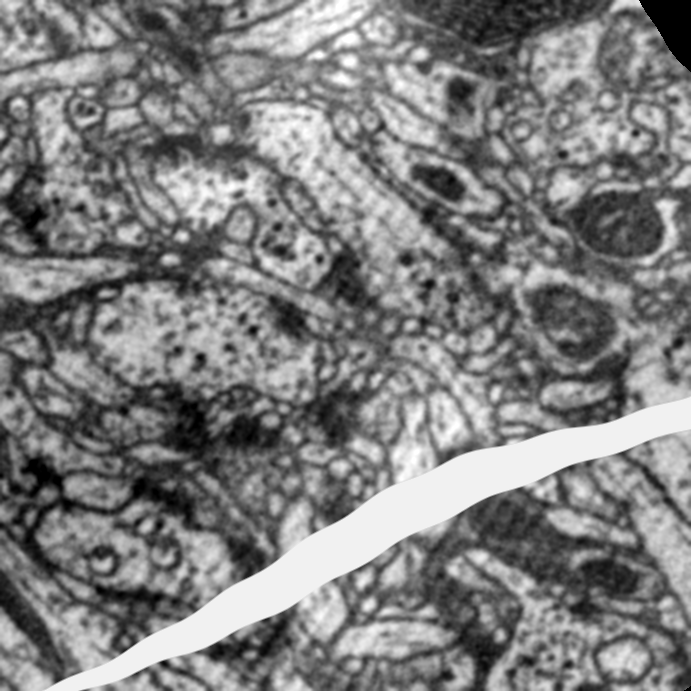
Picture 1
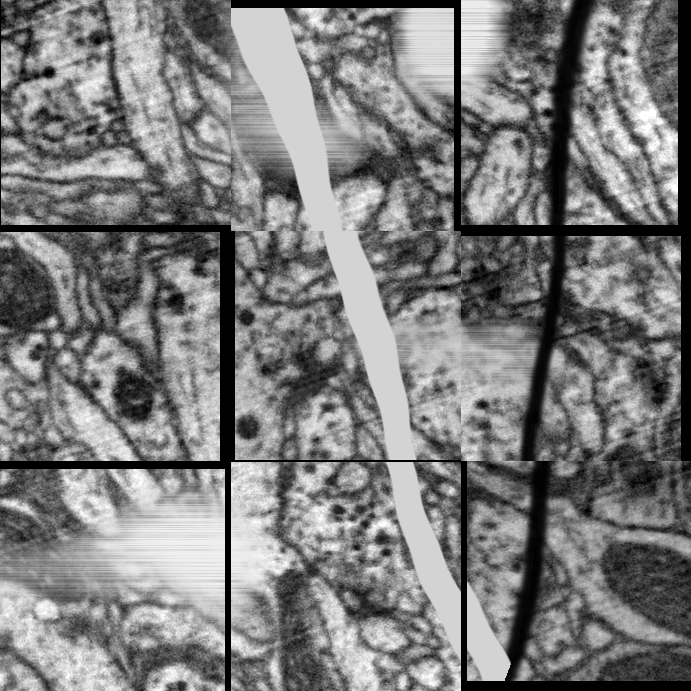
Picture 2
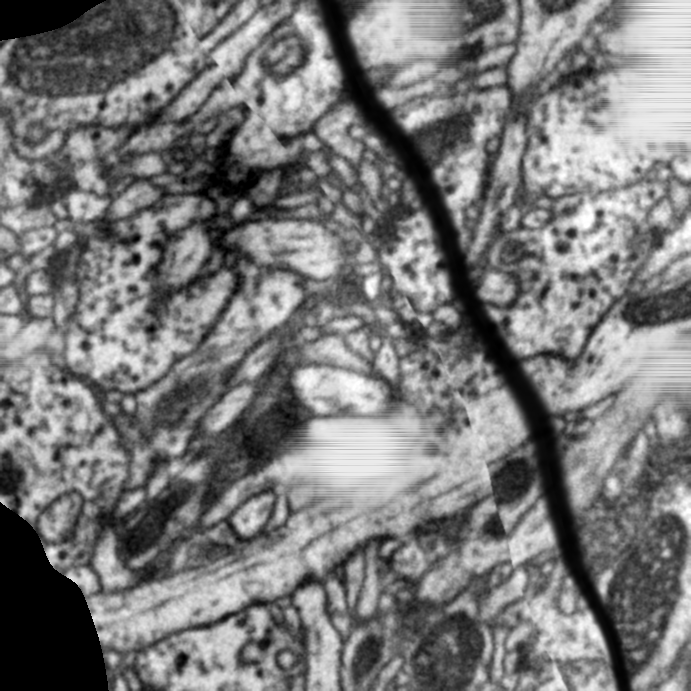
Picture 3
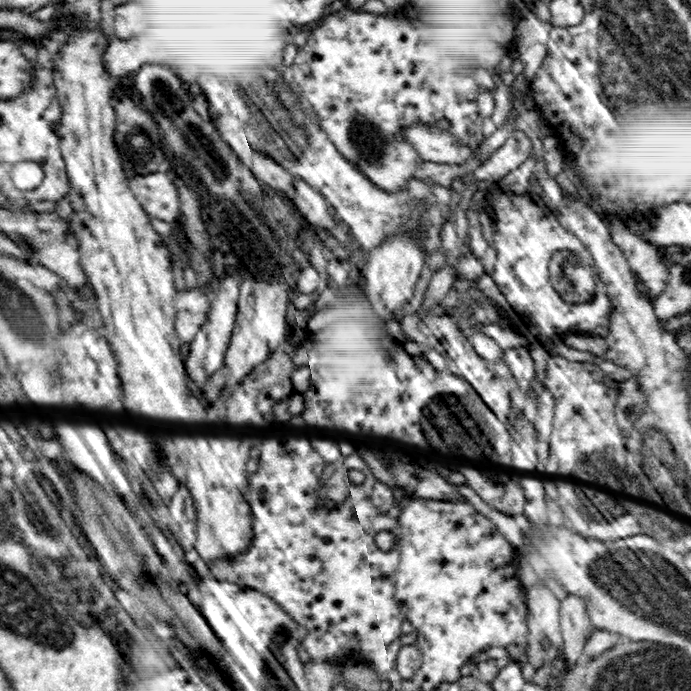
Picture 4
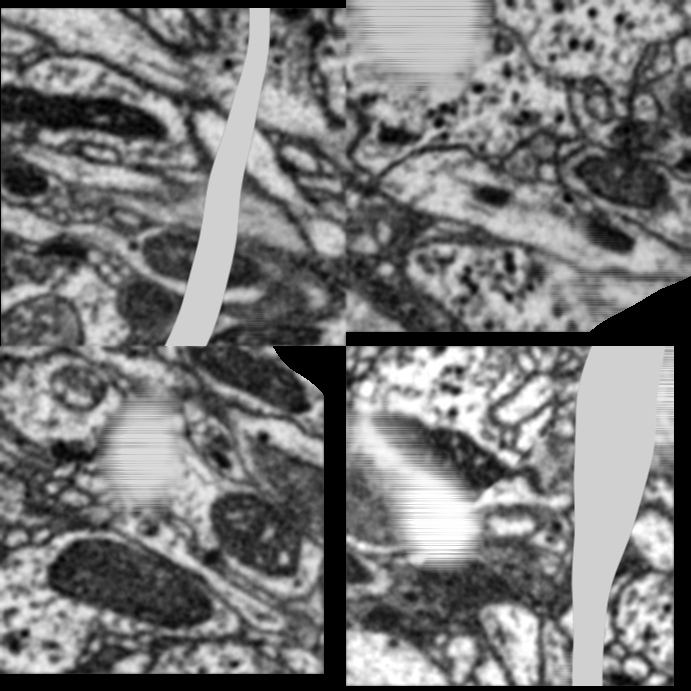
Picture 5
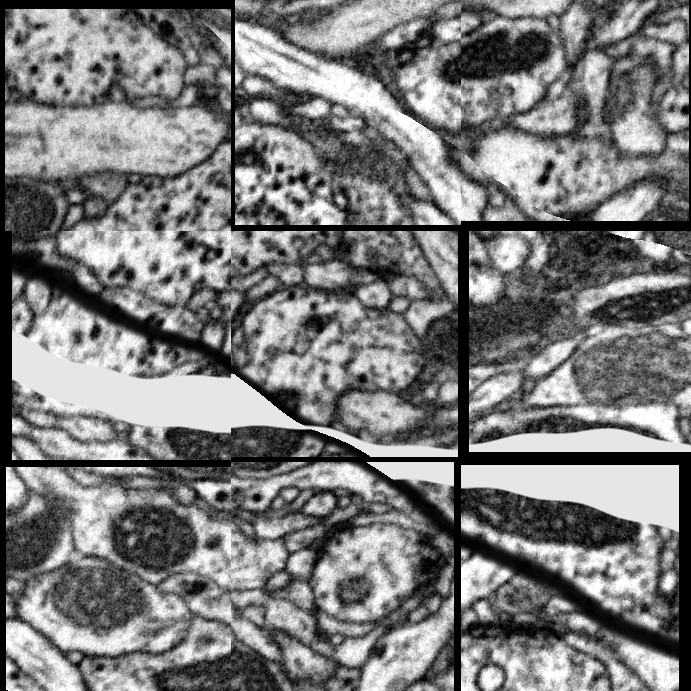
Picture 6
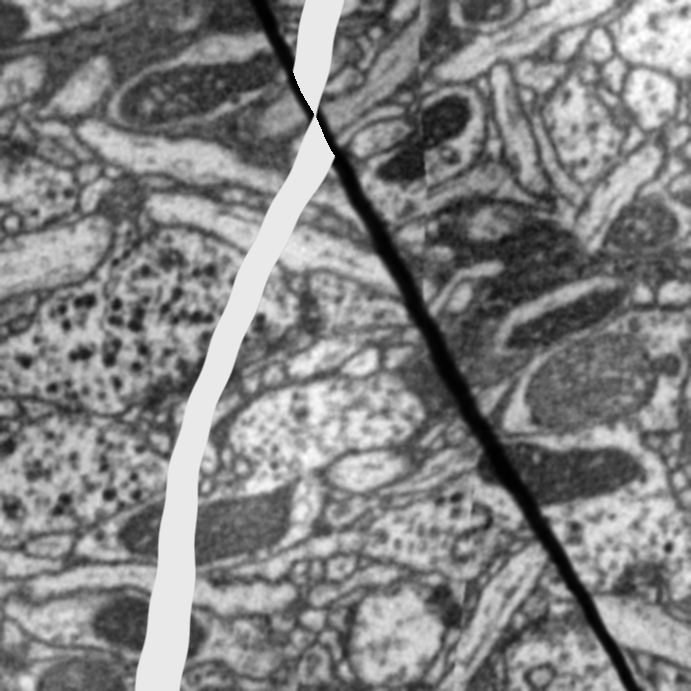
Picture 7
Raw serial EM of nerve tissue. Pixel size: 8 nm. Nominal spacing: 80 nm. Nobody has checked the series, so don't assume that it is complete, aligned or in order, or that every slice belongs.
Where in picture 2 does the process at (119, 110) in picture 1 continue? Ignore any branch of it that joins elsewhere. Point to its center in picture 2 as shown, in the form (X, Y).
(382, 634)

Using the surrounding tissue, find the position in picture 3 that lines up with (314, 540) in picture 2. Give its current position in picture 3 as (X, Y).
(581, 303)

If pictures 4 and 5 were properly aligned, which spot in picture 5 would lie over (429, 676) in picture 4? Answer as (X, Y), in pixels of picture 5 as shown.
(627, 107)

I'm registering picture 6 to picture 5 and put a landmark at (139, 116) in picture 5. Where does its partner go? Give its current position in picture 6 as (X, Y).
(431, 80)

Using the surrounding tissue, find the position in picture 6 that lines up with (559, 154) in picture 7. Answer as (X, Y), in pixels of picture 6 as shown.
(617, 128)

